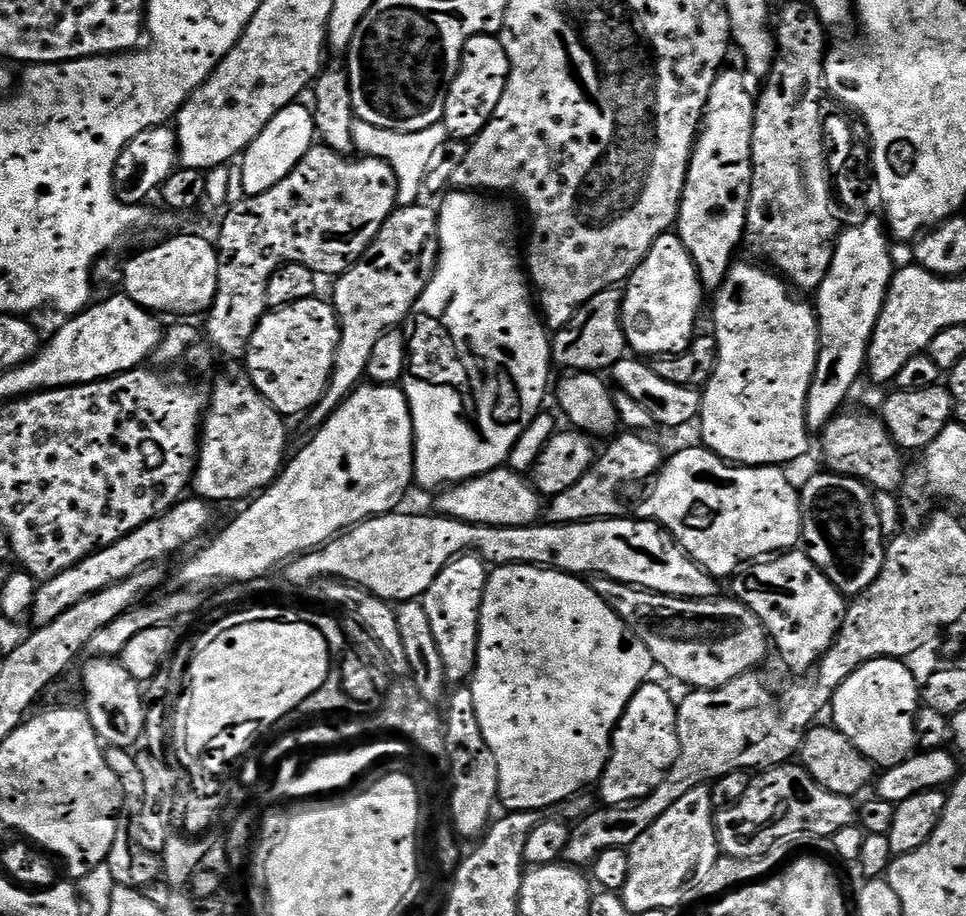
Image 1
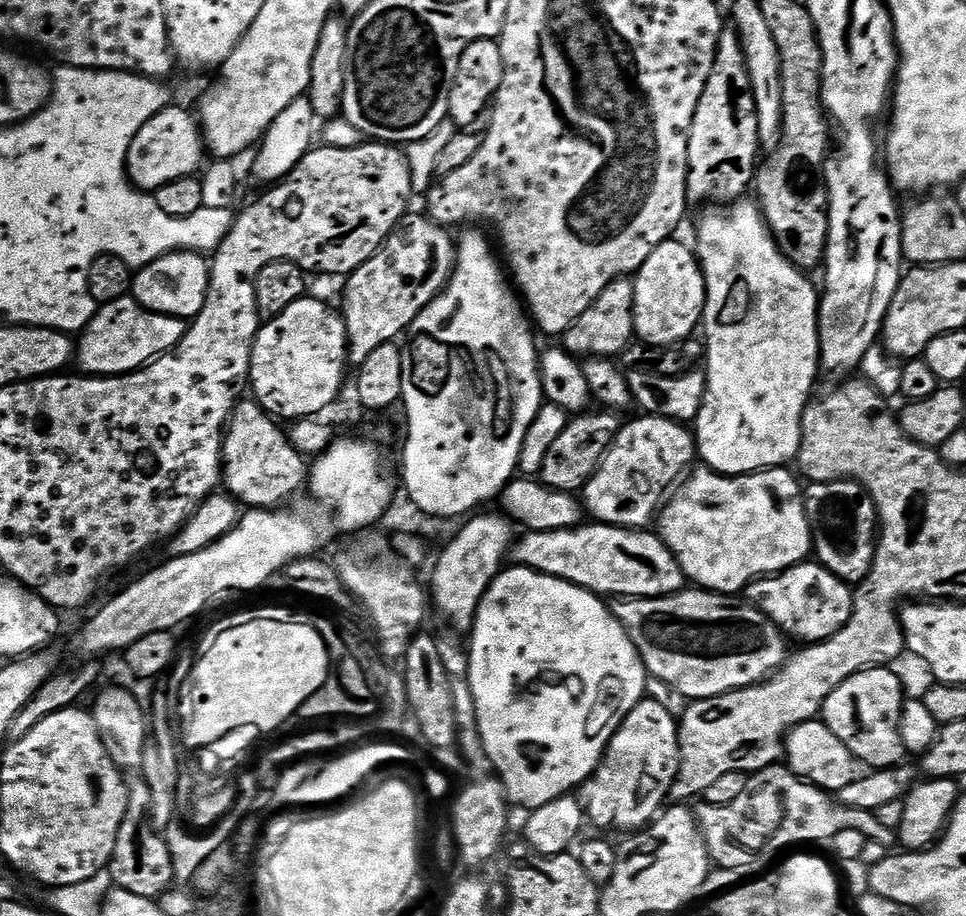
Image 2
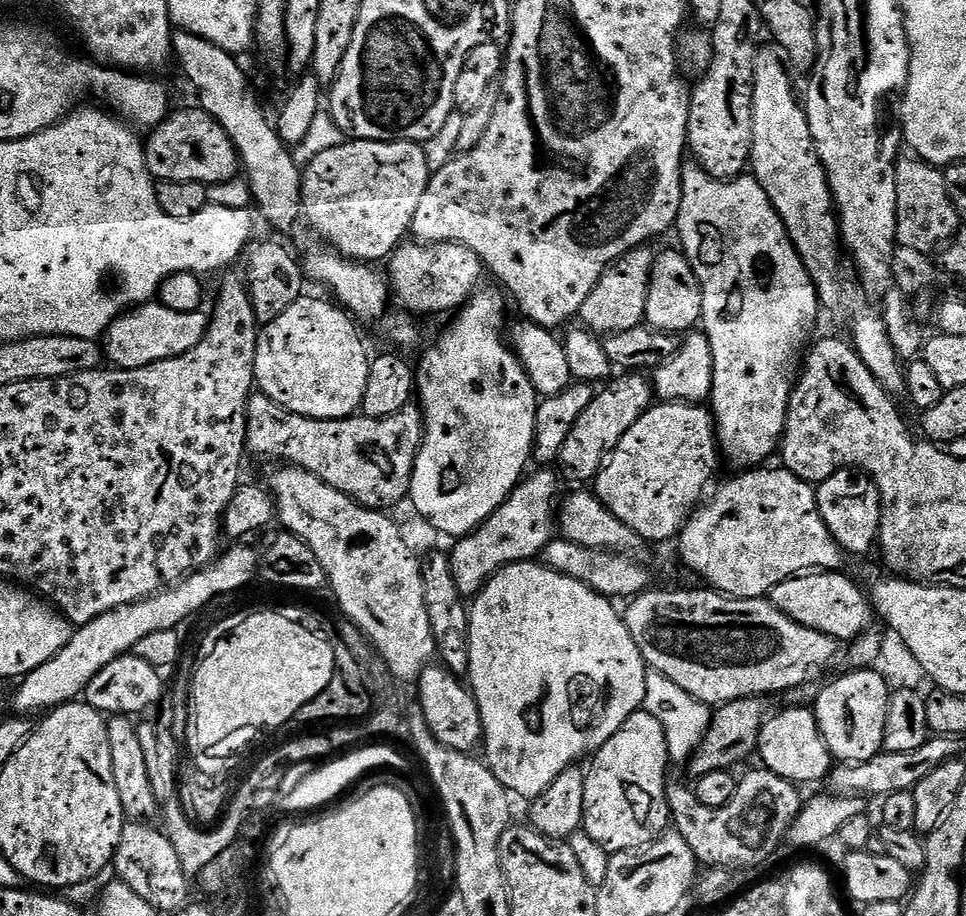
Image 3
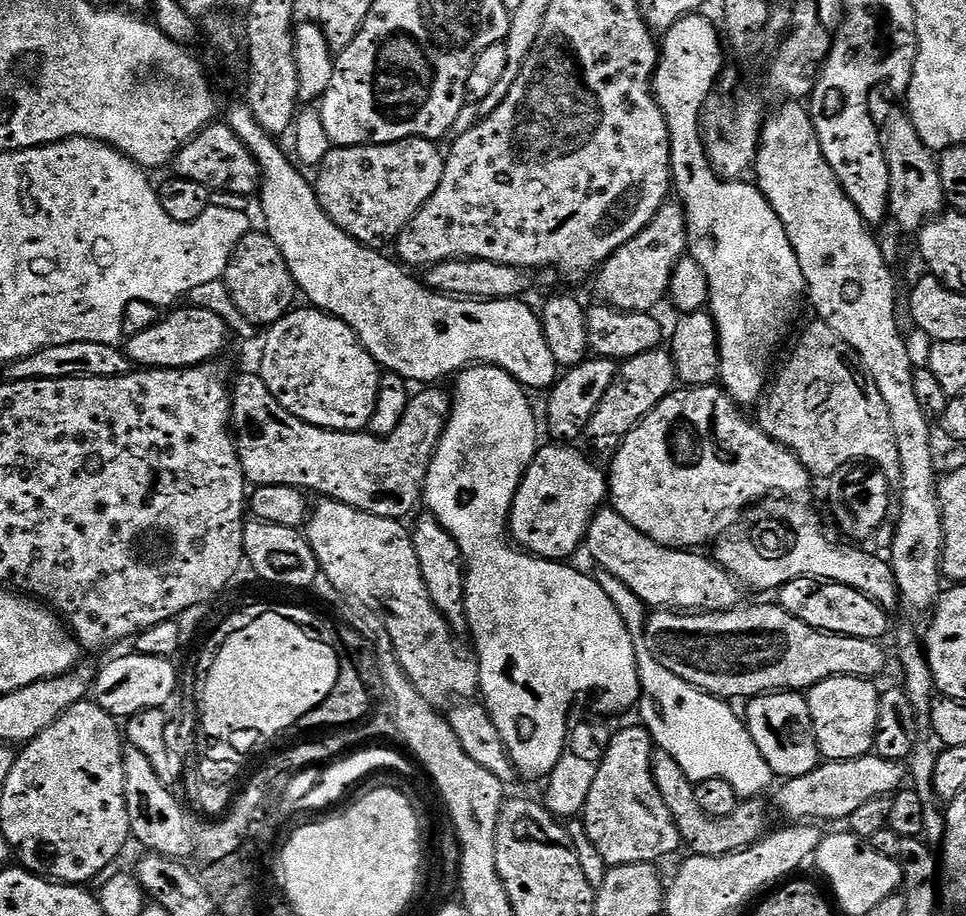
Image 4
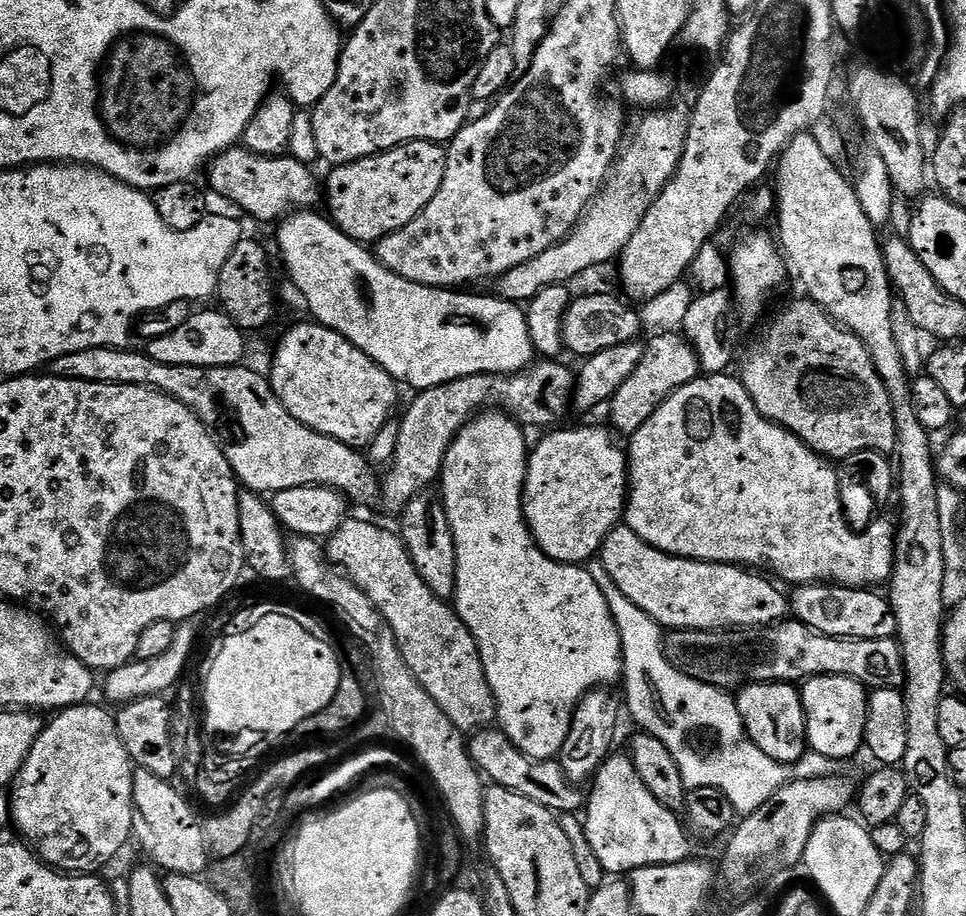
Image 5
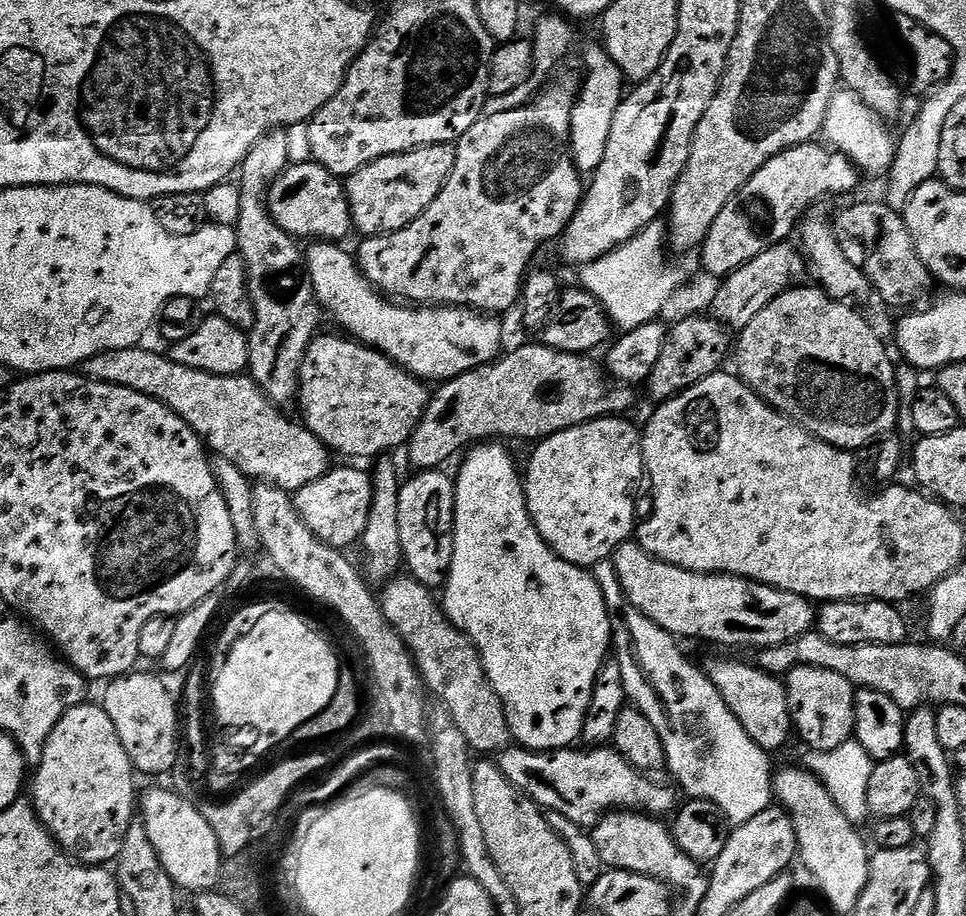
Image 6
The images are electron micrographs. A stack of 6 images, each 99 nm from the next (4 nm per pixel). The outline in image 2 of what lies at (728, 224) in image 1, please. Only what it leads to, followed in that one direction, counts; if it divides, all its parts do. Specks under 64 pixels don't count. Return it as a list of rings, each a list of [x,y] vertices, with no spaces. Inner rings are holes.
[[[725,27],[724,32],[718,38],[718,50],[714,54],[714,70],[710,70],[710,79],[706,81],[706,90],[702,90],[702,98],[698,98],[698,110],[694,114],[694,122],[690,126],[690,138],[688,139],[688,198],[693,205],[708,204],[704,206],[727,206],[735,204],[737,200],[747,197],[750,189],[753,187],[756,179],[756,169],[758,167],[758,159],[756,155],[762,152],[760,135],[758,134],[758,114],[756,113],[756,103],[754,102],[754,94],[752,93],[752,83],[748,77],[748,67],[746,66],[746,58],[744,51],[740,45],[740,36],[736,32],[735,27]]]

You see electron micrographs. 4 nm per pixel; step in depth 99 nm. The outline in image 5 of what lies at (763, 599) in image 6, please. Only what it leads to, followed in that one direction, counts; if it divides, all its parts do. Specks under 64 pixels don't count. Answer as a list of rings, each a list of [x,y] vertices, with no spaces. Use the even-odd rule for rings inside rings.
[[[627,526],[615,528],[608,535],[606,542],[600,547],[599,560],[599,567],[606,574],[610,574],[610,578],[614,578],[618,590],[622,590],[622,594],[626,594],[626,598],[630,598],[630,602],[634,602],[638,610],[646,610],[646,614],[650,614],[650,618],[654,618],[654,622],[658,622],[664,630],[722,632],[733,628],[765,628],[781,623],[790,612],[789,597],[783,596],[771,584],[773,581],[767,575],[757,574],[739,564],[715,564],[672,556],[642,542],[642,538],[638,538],[638,534],[634,534],[634,530]]]

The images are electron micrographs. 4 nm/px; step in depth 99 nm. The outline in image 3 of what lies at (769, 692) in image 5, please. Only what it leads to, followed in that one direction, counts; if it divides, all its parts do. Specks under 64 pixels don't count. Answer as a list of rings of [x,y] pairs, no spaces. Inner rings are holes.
[[[787,706],[777,716],[769,715],[760,731],[759,763],[797,786],[823,781],[834,767],[832,751],[820,733],[815,711],[808,706]]]

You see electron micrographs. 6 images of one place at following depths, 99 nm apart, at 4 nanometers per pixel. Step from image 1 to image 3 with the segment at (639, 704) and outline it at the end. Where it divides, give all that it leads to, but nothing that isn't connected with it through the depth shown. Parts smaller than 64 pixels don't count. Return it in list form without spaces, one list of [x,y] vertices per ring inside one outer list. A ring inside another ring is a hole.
[[[643,710],[630,714],[626,722],[591,757],[590,765],[585,775],[585,808],[582,830],[594,838],[609,854],[641,848],[658,837],[664,835],[670,828],[668,814],[668,743],[666,730],[662,730],[662,722],[654,718],[654,714]]]

